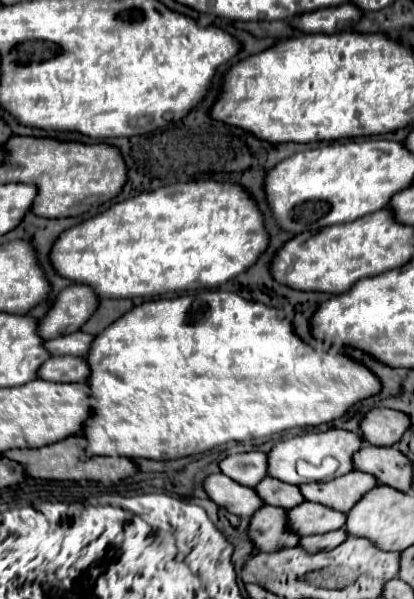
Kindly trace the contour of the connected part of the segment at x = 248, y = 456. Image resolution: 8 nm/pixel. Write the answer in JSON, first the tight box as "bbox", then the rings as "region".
{"bbox":[220,452,266,486],"region":[[[246,452],[228,456],[220,462],[220,470],[238,484],[256,486],[266,478],[266,452]]]}

